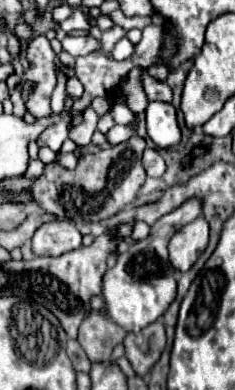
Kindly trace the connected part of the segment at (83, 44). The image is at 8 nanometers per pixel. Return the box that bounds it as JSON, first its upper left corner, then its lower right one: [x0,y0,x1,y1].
[61,36,101,56]

